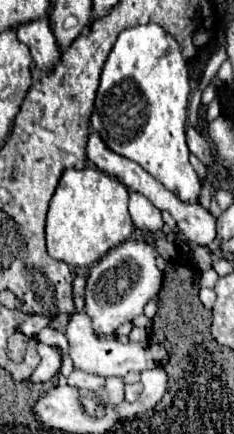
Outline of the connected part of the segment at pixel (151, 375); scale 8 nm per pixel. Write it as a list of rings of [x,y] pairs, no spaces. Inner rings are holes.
[[[154,368],[154,370],[146,370],[142,372],[142,384],[144,384],[144,392],[142,396],[134,402],[122,402],[122,406],[118,408],[118,414],[122,418],[130,418],[134,414],[142,414],[148,408],[152,408],[154,404],[158,404],[158,400],[164,396],[166,388],[168,388],[168,376],[162,368]]]

